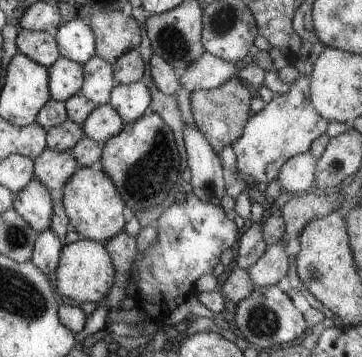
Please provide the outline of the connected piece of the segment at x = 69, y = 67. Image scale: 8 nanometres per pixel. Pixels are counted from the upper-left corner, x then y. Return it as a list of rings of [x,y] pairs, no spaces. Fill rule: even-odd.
[[[58,58],[48,70],[49,96],[65,102],[80,93],[83,84],[83,66],[75,61]]]

